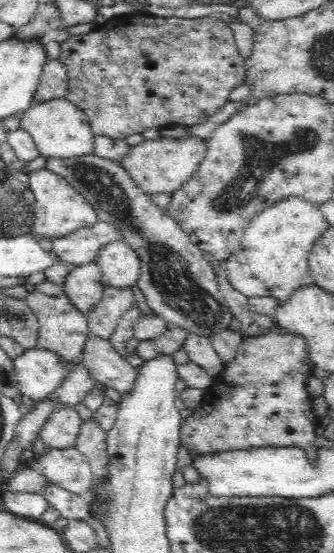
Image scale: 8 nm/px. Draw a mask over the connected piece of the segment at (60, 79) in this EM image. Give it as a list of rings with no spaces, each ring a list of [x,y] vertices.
[[[47,59],[42,76],[34,94],[33,104],[66,97],[68,75],[66,65],[60,59]]]

